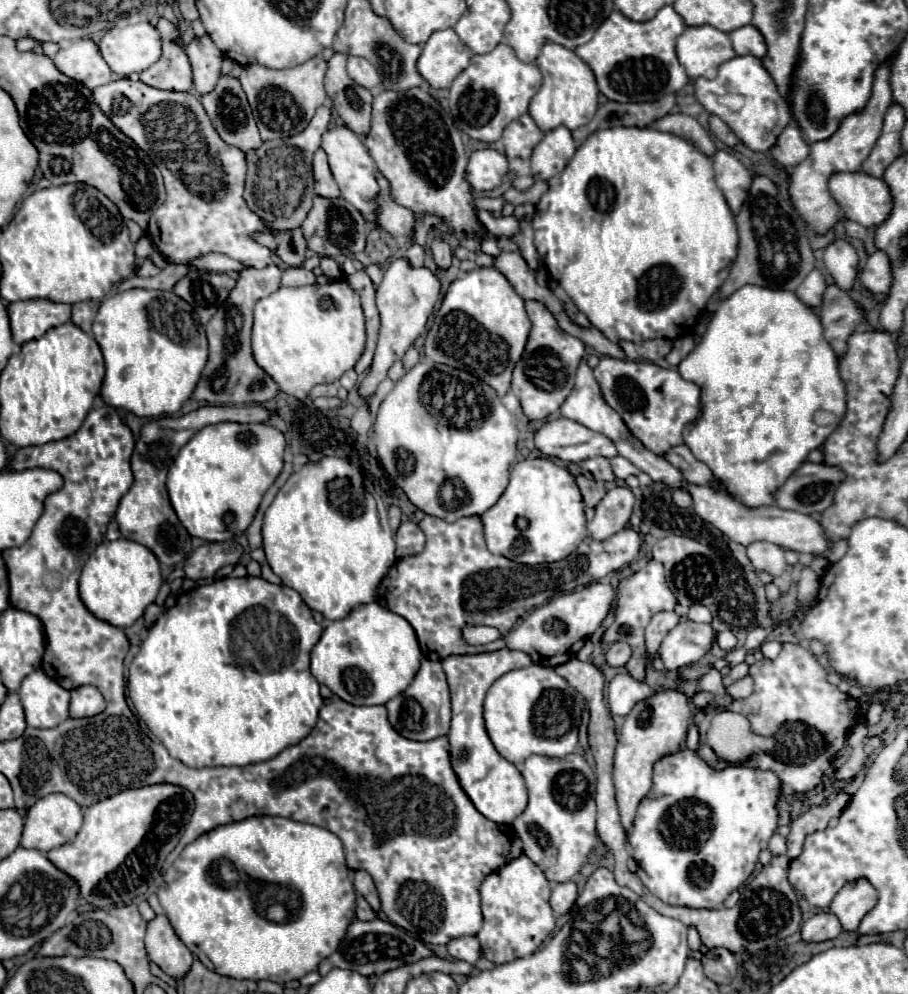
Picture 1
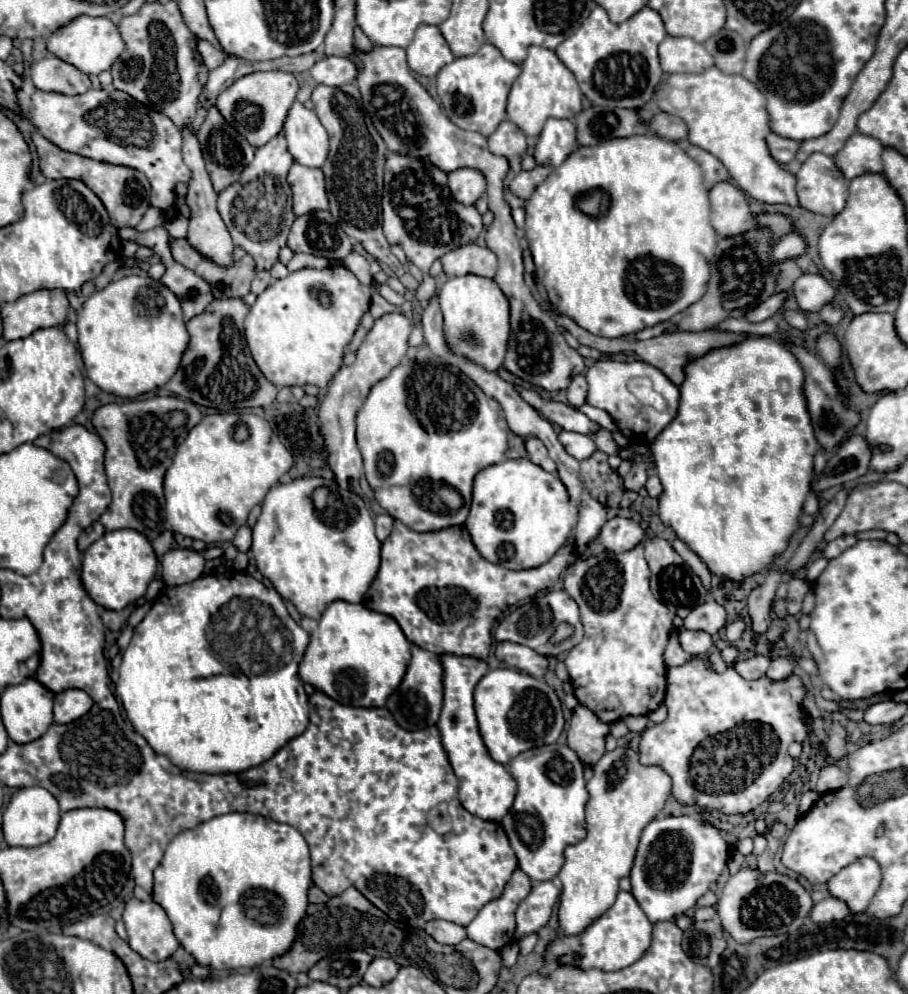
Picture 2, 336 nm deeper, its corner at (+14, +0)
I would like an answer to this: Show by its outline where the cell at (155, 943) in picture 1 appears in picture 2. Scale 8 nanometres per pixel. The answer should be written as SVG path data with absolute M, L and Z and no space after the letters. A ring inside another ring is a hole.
M129 900L123 912L129 946L151 962L163 962L173 956L179 942L171 930L171 922L165 910L149 900Z

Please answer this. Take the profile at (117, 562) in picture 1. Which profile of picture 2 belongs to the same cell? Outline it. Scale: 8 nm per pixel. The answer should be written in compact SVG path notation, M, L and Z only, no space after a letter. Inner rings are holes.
M115 530L105 532L103 538L93 542L83 552L81 562L81 582L87 594L107 610L123 610L141 598L147 584L157 574L157 556L149 540L135 530Z

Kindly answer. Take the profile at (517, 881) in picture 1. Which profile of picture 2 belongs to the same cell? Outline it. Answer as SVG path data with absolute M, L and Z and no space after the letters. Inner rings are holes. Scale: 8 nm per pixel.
M517 868L505 884L503 894L487 902L467 926L467 938L493 950L501 950L503 946L515 942L515 910L529 890L531 878Z

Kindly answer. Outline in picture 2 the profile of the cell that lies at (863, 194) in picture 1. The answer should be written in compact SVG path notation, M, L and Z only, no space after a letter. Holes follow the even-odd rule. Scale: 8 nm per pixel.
M811 154L797 172L797 196L805 210L833 218L847 204L849 180L831 156Z

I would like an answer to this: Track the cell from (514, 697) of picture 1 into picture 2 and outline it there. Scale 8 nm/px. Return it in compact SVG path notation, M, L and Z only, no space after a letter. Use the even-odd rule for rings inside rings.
M513 668L489 670L475 686L475 712L479 720L479 732L495 762L507 764L517 754L555 744L563 732L563 710L555 690L541 678L533 678Z

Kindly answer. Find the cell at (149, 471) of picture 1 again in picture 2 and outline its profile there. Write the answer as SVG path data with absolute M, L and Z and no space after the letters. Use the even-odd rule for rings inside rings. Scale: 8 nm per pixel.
M155 396L125 404L107 404L95 410L93 426L105 442L105 472L113 500L101 514L105 530L131 528L147 540L155 540L163 528L163 476L171 466L177 446L185 440L187 430L203 418L197 404L177 396Z

